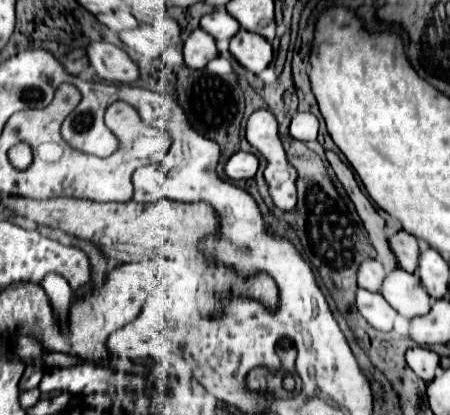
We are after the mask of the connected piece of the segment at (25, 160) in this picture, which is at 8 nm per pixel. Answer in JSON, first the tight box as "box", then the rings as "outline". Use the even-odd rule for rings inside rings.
{"box":[8,145,32,169],"outline":[[[14,145],[10,149],[8,157],[16,169],[28,169],[32,163],[32,151],[28,145]]]}

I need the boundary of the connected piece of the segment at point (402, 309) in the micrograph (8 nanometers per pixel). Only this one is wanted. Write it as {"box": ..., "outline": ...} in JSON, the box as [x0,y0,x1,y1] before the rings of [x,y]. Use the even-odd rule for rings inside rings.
{"box":[382,269,432,319],"outline":[[[396,269],[388,273],[382,285],[382,297],[406,319],[426,315],[432,307],[430,295],[424,291],[416,273]]]}

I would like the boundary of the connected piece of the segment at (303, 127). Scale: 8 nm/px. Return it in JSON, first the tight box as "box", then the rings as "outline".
{"box":[290,113,318,141],"outline":[[[298,113],[290,124],[290,135],[298,141],[314,141],[318,135],[318,117],[312,113]]]}

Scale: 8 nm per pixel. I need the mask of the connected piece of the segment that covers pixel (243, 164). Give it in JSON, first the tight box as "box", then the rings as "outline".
{"box":[226,151,258,181],"outline":[[[238,151],[230,157],[230,161],[226,163],[226,175],[234,181],[240,181],[240,179],[252,179],[258,171],[258,157],[252,155],[252,153],[244,153],[244,151]]]}

